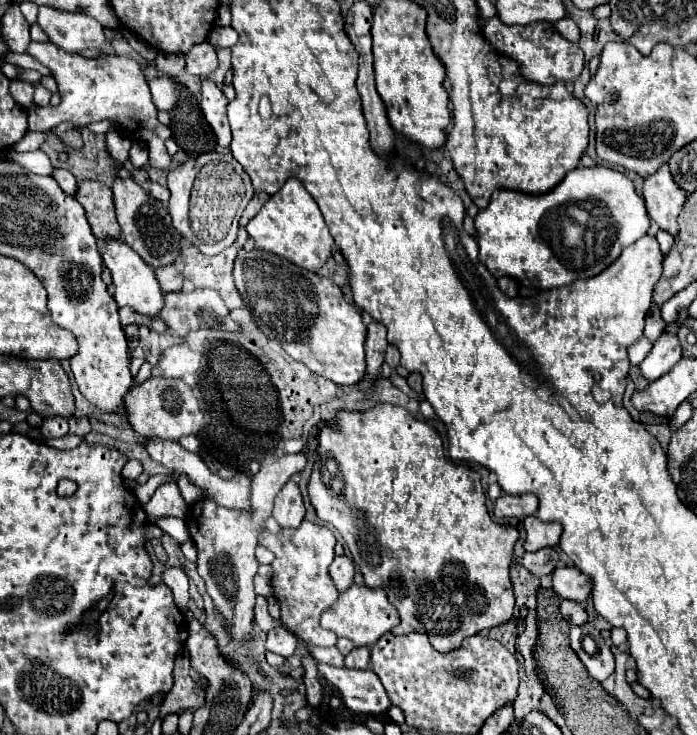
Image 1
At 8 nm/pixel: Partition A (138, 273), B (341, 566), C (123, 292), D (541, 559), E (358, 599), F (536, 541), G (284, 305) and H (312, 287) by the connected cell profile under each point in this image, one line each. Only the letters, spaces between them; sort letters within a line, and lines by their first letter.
A C
B
D
E
F
G H

